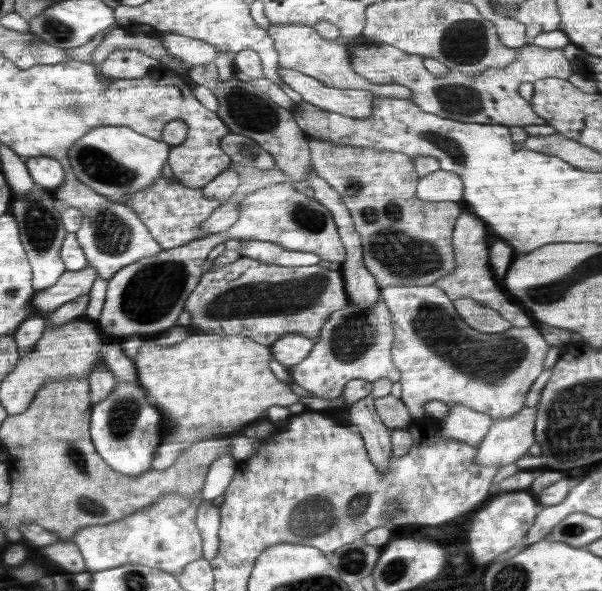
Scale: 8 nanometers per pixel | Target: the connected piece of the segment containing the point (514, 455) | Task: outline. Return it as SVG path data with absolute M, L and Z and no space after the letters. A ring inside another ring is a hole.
M524 407L509 417L496 418L485 439L477 446L475 463L505 466L528 453L535 441L536 407Z

